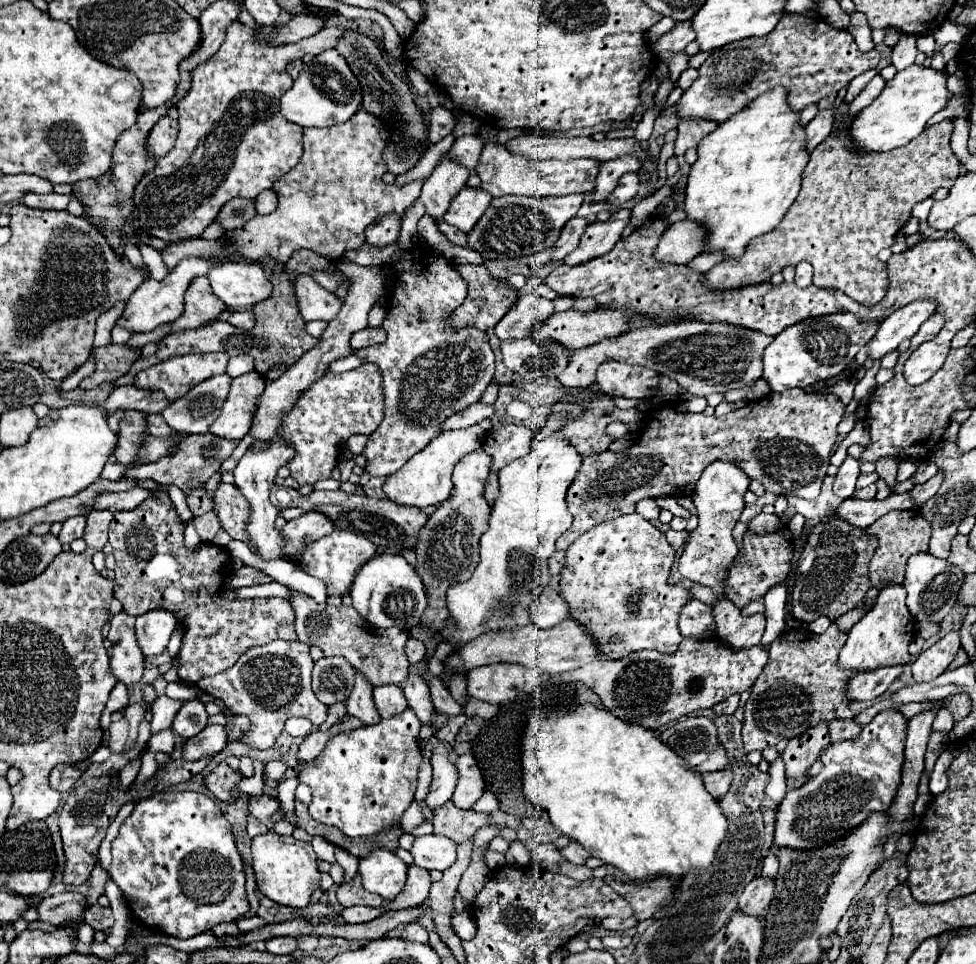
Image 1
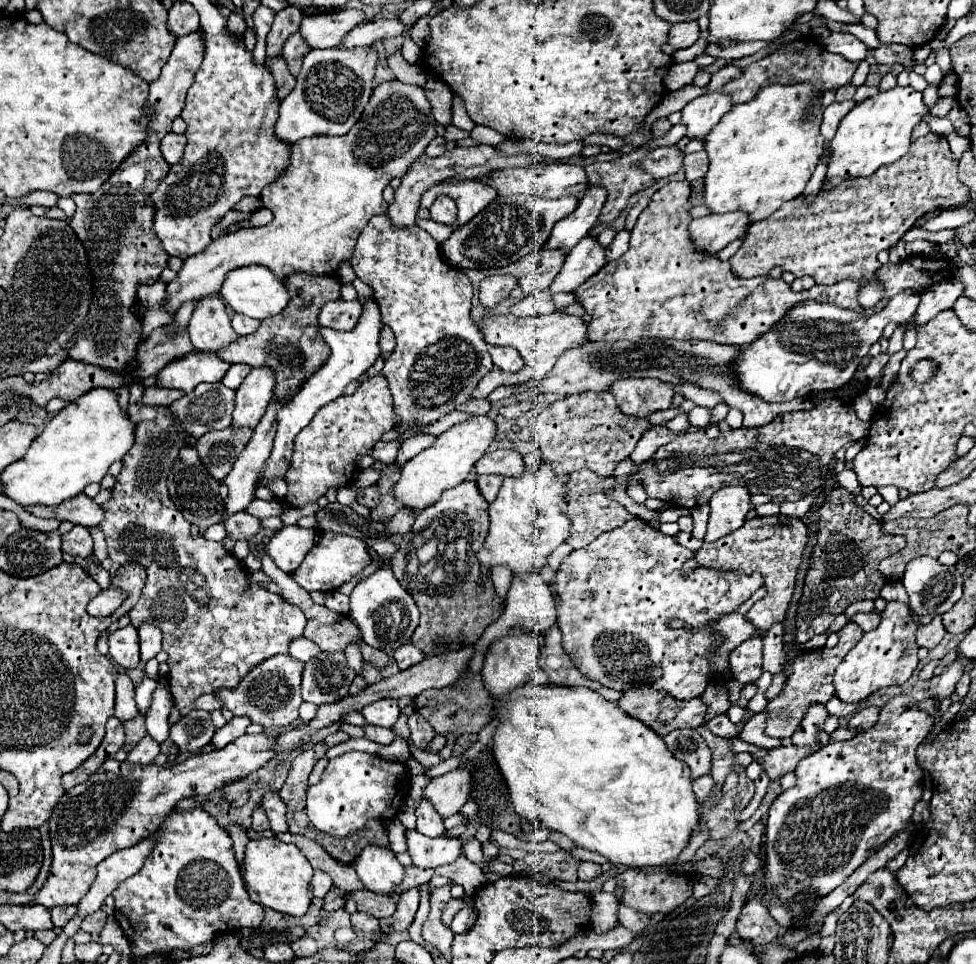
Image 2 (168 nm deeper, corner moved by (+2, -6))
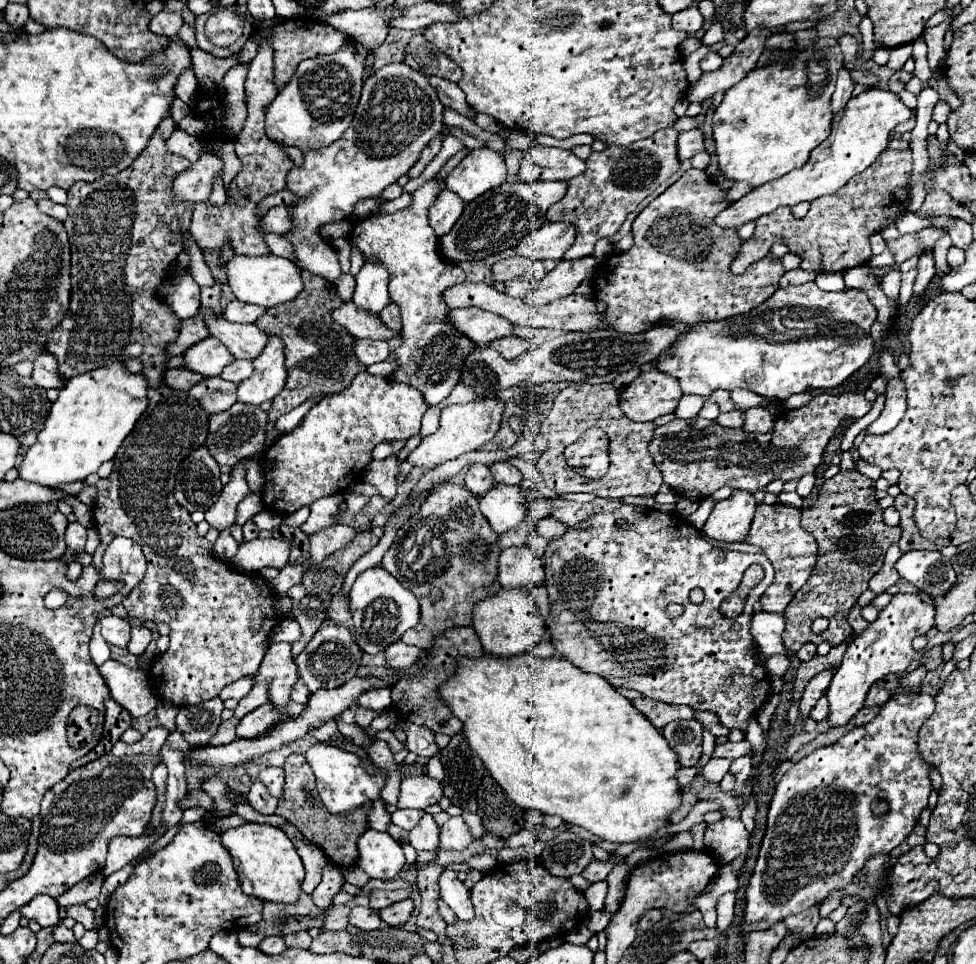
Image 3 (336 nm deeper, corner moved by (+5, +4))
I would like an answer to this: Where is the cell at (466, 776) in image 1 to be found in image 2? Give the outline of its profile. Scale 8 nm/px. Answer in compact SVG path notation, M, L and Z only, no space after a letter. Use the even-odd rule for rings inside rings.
M454 769L446 775L432 779L422 793L422 799L430 801L440 817L450 817L460 811L468 801L470 773L466 769Z

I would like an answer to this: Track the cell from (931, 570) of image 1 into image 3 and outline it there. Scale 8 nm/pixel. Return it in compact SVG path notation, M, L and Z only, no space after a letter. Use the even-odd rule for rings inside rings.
M907 551L899 557L895 569L929 597L947 593L955 583L955 569L939 551Z

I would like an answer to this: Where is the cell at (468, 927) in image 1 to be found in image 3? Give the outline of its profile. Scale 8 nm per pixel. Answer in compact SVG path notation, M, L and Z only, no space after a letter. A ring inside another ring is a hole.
M443 871L439 878L440 898L453 909L457 919L469 921L475 917L471 903L471 889L457 879L455 871Z

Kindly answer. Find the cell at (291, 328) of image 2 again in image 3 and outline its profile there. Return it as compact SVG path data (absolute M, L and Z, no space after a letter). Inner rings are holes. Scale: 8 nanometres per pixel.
M301 271L301 277L305 285L303 291L293 301L267 309L267 313L255 323L269 337L283 339L285 345L285 369L289 377L283 391L273 399L273 407L269 413L269 419L273 419L273 423L283 413L289 413L291 409L307 401L311 395L331 395L345 389L357 373L365 371L365 365L361 365L351 351L353 335L331 319L331 309L341 305L341 297L337 295L335 285L309 271Z

